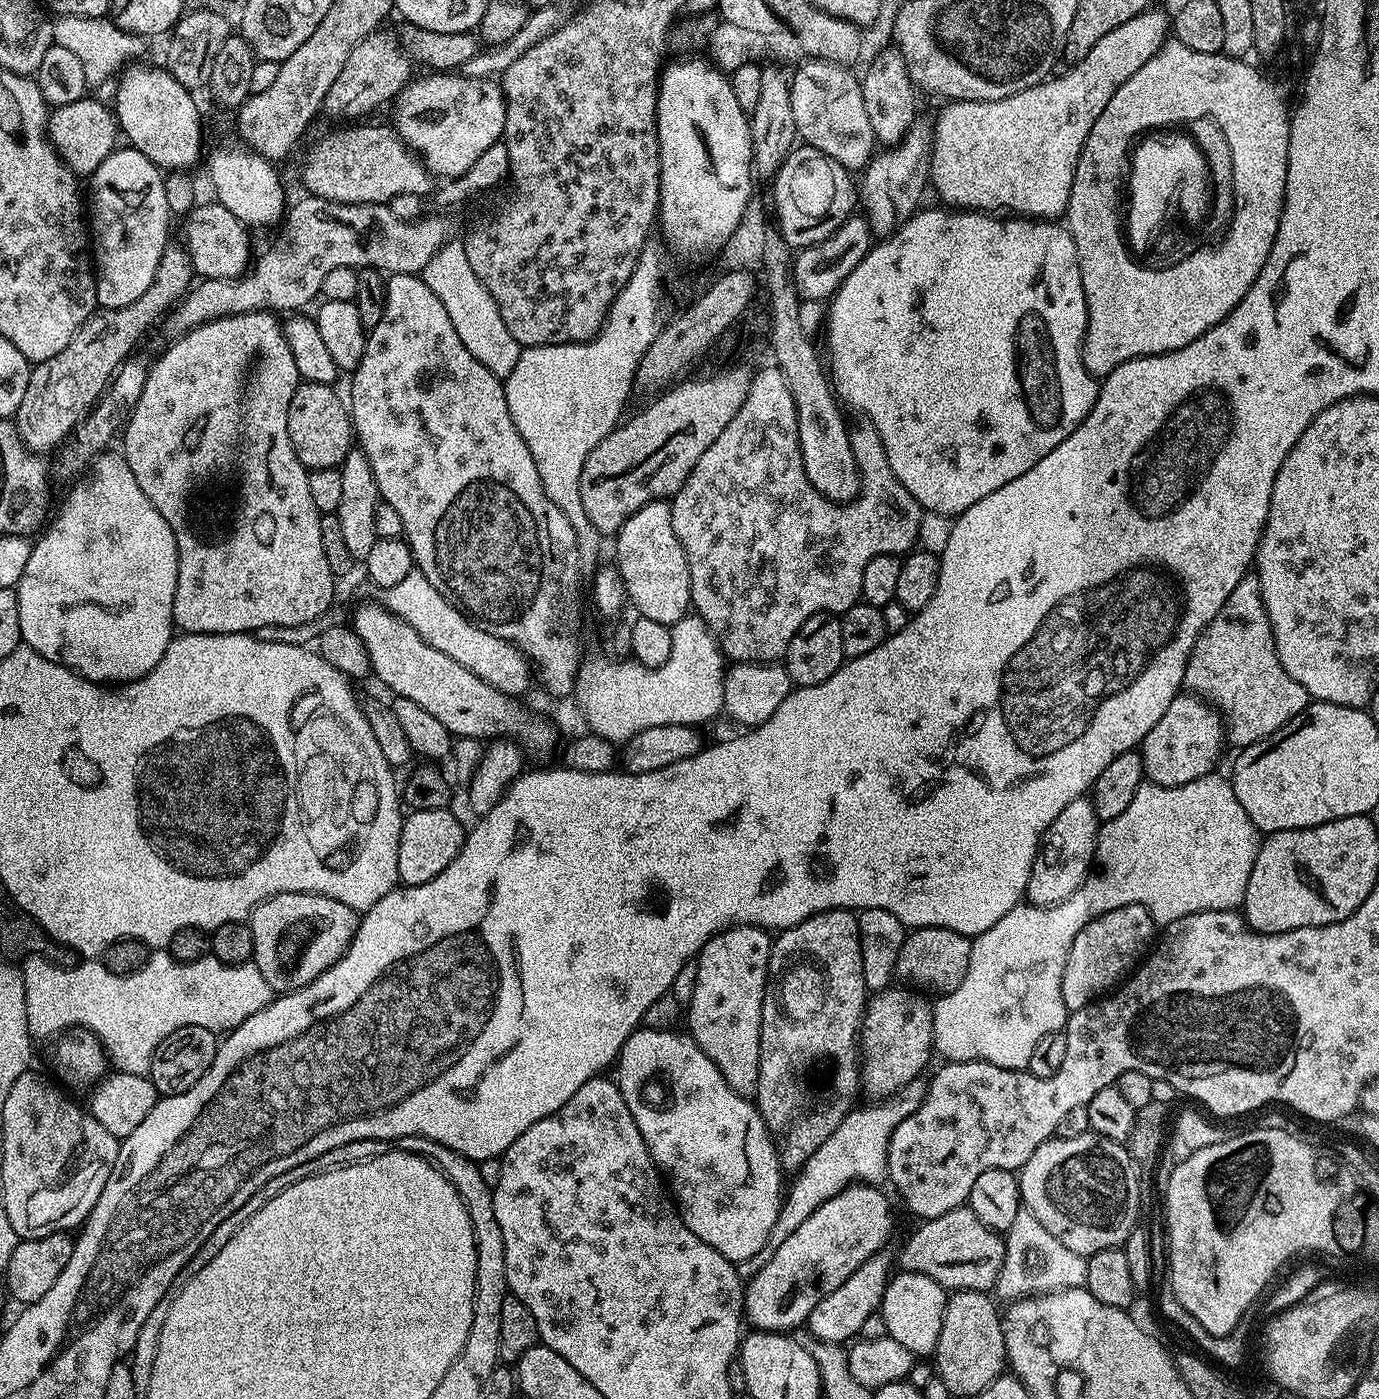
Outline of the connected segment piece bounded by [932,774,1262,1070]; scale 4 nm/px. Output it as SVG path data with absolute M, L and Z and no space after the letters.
M1213 774L1210 776L1203 776L1194 782L1186 782L1182 786L1158 786L1157 784L1142 783L1138 786L1138 790L1134 790L1134 798L1130 798L1130 806L1126 806L1126 810L1122 810L1122 814L1118 814L1118 818L1113 820L1106 820L1101 823L1100 832L1096 835L1096 855L1094 857L1094 867L1088 873L1088 877L1082 882L1082 886L1078 890L1074 890L1074 894L1070 894L1070 898L1066 898L1061 904L1055 904L1049 908L1039 908L1036 904L1029 904L1021 902L1014 906L1014 910L1010 910L1010 914L1003 916L998 922L994 922L994 926L990 926L990 930L986 930L981 936L975 937L971 941L972 949L970 950L970 966L967 967L966 978L963 979L962 984L958 986L952 993L941 995L939 999L932 1004L932 1021L934 1022L934 1034L932 1035L932 1046L937 1053L944 1055L945 1061L951 1062L953 1060L985 1060L994 1066L1002 1066L1003 1068L1010 1068L1013 1070L1027 1069L1030 1062L1030 1053L1033 1052L1034 1046L1038 1046L1039 1040L1046 1038L1046 1034L1054 1034L1055 1032L1063 1032L1070 1015L1068 1007L1062 1002L1062 970L1066 970L1066 958L1070 955L1070 946L1074 946L1074 938L1078 938L1078 930L1082 930L1094 918L1098 918L1102 914L1106 914L1110 910L1114 910L1118 906L1126 906L1127 904L1140 904L1148 913L1152 915L1153 921L1157 925L1163 926L1174 922L1178 918L1182 918L1186 914L1198 914L1199 912L1209 912L1210 910L1226 910L1227 912L1239 909L1244 902L1244 895L1246 894L1246 882L1250 882L1250 870L1254 870L1254 862L1258 858L1258 850L1262 843L1261 833L1254 826L1254 822L1250 822L1250 814L1246 814L1246 810L1242 810L1242 802L1238 802L1238 794L1234 794L1232 789L1231 779L1227 775L1219 776Z

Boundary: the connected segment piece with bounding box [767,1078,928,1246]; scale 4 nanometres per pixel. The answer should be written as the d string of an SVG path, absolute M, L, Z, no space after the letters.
M917 1078L911 1080L905 1088L899 1088L893 1096L885 1096L883 1100L868 1102L865 1108L861 1106L853 1107L847 1118L838 1126L838 1130L834 1130L834 1134L825 1142L818 1146L818 1150L807 1159L807 1162L797 1171L793 1177L794 1182L789 1183L785 1198L781 1203L778 1221L774 1224L770 1232L770 1238L767 1242L778 1242L778 1246L782 1246L782 1242L786 1240L797 1229L798 1226L805 1221L821 1205L822 1202L829 1200L838 1194L842 1189L853 1183L865 1183L877 1185L887 1179L888 1172L888 1150L889 1140L893 1136L893 1130L898 1126L898 1122L906 1122L906 1118L910 1118L918 1110L918 1106L922 1106L922 1102L926 1098L926 1090L928 1089L928 1080Z

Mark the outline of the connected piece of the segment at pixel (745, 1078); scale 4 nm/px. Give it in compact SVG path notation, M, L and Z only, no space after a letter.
M738 924L734 928L726 928L717 932L702 946L700 955L695 957L696 981L694 982L694 994L692 995L692 1003L687 1005L686 1008L686 1020L688 1016L687 1031L696 1039L698 1046L706 1054L706 1058L710 1058L710 1062L714 1062L714 1066L718 1066L722 1078L726 1078L730 1087L740 1096L749 1098L755 1097L756 1087L758 1086L758 1062L760 1061L760 1039L762 1038L762 1002L764 1001L764 985L768 983L768 959L772 953L772 942L773 937L765 929L757 928L754 924Z

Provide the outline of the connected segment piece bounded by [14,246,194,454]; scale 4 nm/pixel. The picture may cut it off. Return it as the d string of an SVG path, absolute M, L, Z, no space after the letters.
M180 246L165 248L153 284L140 298L120 309L93 312L61 352L35 365L14 417L16 433L24 447L33 454L46 454L55 444L63 445L76 425L104 395L117 368L133 355L132 347L139 342L144 331L156 322L158 324L188 295L193 284L194 273L187 252Z

